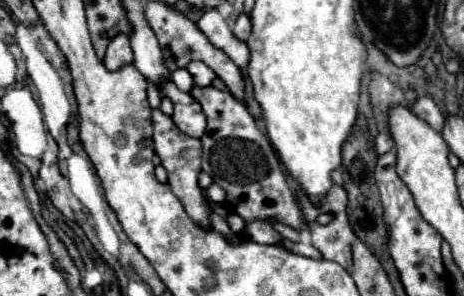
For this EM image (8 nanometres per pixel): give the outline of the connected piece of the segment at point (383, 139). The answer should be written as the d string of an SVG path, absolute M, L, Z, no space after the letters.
M379 132L379 134L377 134L375 148L377 148L377 154L379 154L379 156L383 156L383 154L389 152L389 150L393 150L393 148L395 148L395 142L393 142L391 134L389 134L389 132Z

